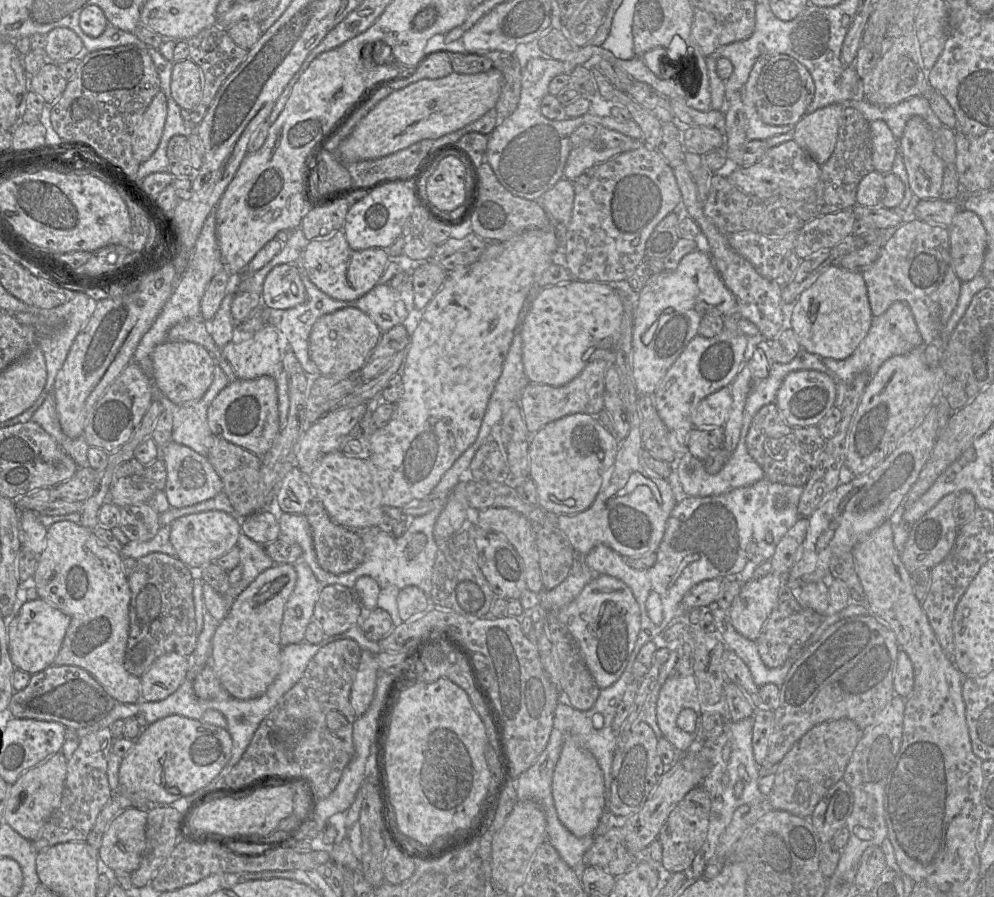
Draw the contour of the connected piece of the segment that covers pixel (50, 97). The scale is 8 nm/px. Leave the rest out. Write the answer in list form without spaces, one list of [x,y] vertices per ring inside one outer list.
[[[47,61],[37,74],[30,77],[29,89],[40,95],[47,105],[51,105],[63,94],[67,83],[57,64]]]

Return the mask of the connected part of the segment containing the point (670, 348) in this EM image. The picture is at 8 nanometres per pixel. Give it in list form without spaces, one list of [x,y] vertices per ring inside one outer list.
[[[709,253],[685,255],[677,268],[651,277],[639,292],[632,330],[633,378],[640,395],[652,395],[670,366],[698,334],[705,315],[738,313],[734,296],[715,269]]]

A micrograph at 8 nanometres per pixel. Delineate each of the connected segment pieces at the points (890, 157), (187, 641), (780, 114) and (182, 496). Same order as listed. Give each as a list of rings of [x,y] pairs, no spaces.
[[[883,120],[870,122],[872,164],[881,174],[890,173],[899,154],[898,139]]]
[[[150,553],[136,561],[128,577],[131,590],[129,635],[125,652],[125,668],[134,676],[143,673],[160,656],[175,652],[190,656],[195,650],[198,634],[193,598],[194,579],[191,569],[176,556]]]
[[[787,55],[770,56],[770,62],[762,65],[755,87],[755,107],[758,116],[765,124],[773,126],[796,125],[806,115],[815,94],[815,84],[807,68]]]
[[[174,441],[160,447],[159,458],[166,464],[167,478],[164,491],[172,508],[184,508],[209,500],[223,490],[223,482],[206,456]]]

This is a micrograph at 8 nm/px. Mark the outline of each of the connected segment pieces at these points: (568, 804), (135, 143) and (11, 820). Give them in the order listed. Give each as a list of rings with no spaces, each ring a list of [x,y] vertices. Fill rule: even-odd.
[[[574,738],[563,743],[552,777],[552,796],[559,820],[573,835],[594,835],[606,811],[603,774],[596,758]]]
[[[159,92],[152,100],[132,137],[132,151],[140,163],[147,161],[157,149],[167,117],[167,99]]]
[[[61,752],[24,771],[10,787],[3,820],[29,841],[40,837],[48,819],[59,806],[66,778],[67,760]]]

